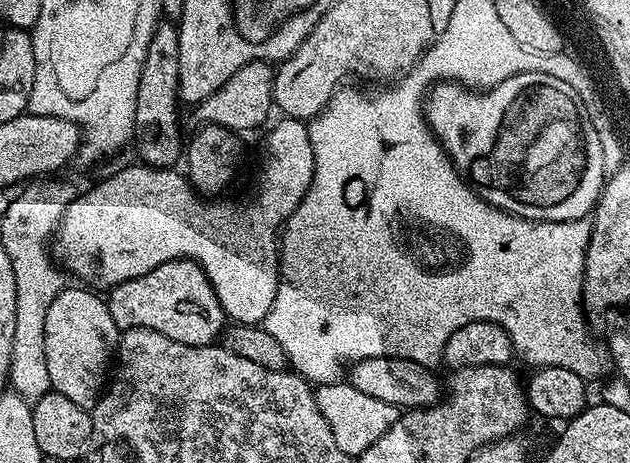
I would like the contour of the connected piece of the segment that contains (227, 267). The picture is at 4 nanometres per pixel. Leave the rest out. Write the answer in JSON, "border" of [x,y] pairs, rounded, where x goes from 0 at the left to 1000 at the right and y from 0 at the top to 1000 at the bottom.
{"border":[[[448,253],[444,261],[435,261],[425,274],[427,292],[421,298],[421,326],[414,333],[414,421],[392,438],[389,454],[351,436],[357,432],[327,432],[306,408],[292,374],[279,376],[279,365],[229,354],[198,359],[175,384],[163,387],[156,402],[144,404],[137,419],[124,417],[106,458],[100,458],[87,499],[87,549],[95,572],[137,620],[178,622],[202,605],[233,596],[233,587],[252,579],[252,570],[300,557],[314,566],[329,605],[335,605],[341,639],[348,639],[348,657],[365,698],[395,704],[419,698],[421,676],[433,663],[440,637],[443,499],[462,458],[475,449],[481,423],[487,423],[500,371],[489,270],[476,255]]]}

